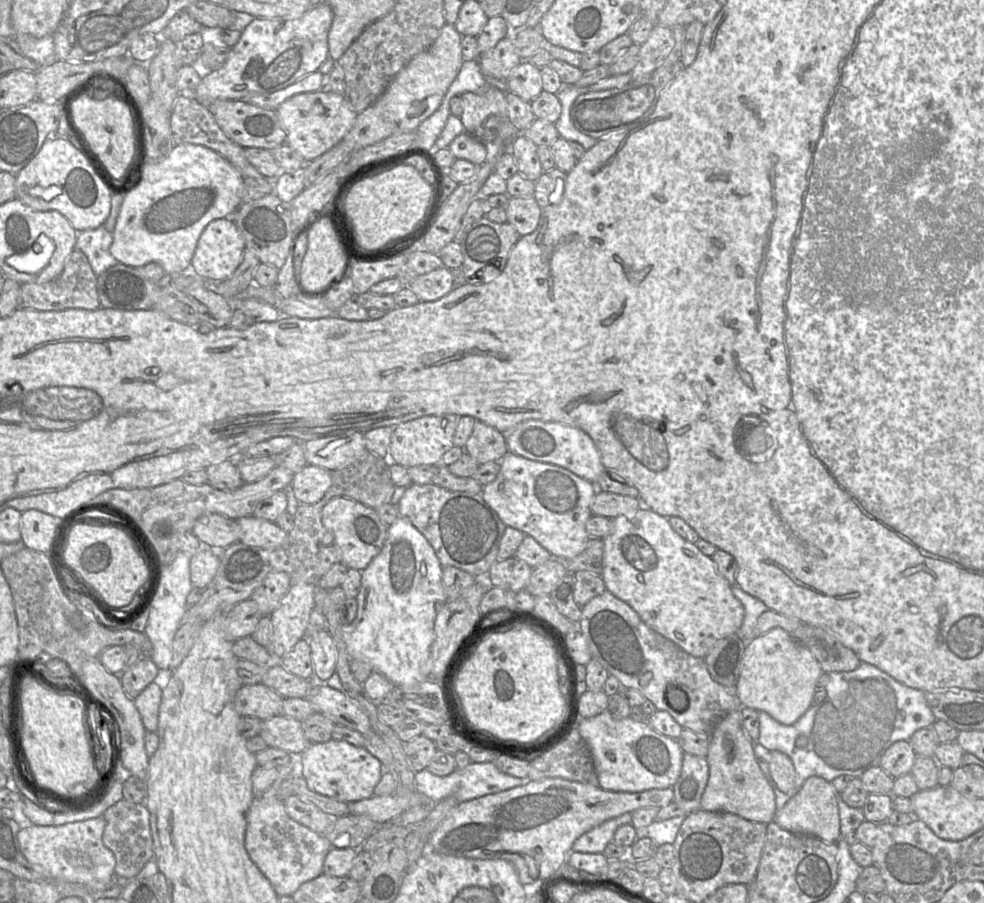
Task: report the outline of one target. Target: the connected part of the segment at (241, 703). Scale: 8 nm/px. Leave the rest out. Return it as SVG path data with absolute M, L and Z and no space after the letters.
M262 683L242 685L234 697L234 708L240 716L266 720L282 713L283 699Z

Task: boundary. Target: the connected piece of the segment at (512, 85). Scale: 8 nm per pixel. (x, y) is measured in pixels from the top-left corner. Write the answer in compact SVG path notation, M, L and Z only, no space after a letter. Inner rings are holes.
M521 61L506 80L507 92L531 102L542 91L541 70L530 61Z

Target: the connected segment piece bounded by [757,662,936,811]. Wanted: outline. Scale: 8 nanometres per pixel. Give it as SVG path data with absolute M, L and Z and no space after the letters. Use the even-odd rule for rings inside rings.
M861 662L860 665L852 670L852 671L836 671L831 672L829 675L829 681L825 687L827 692L825 700L820 705L812 705L794 724L792 725L784 725L776 721L772 718L768 713L764 711L758 711L758 721L759 721L759 738L757 743L768 749L769 751L780 751L786 754L792 761L794 765L794 769L796 771L796 785L789 793L783 793L778 791L776 787L773 787L771 784L771 788L775 794L775 803L777 811L780 811L780 802L782 802L783 798L790 797L790 799L798 793L801 789L803 783L811 776L818 776L823 778L828 782L832 782L835 778L839 776L850 776L851 778L860 777L866 770L871 767L880 766L880 761L883 754L886 750L895 742L901 740L909 740L911 736L919 729L930 727L936 721L936 717L931 711L930 707L927 704L925 692L908 687L893 677L888 675L886 672L877 668L875 665L869 663Z

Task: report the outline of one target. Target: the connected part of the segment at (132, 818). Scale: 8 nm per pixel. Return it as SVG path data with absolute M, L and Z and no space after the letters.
M123 798L109 807L103 817L106 821L103 843L116 858L115 873L127 879L133 879L154 857L150 812L145 803L133 803Z

